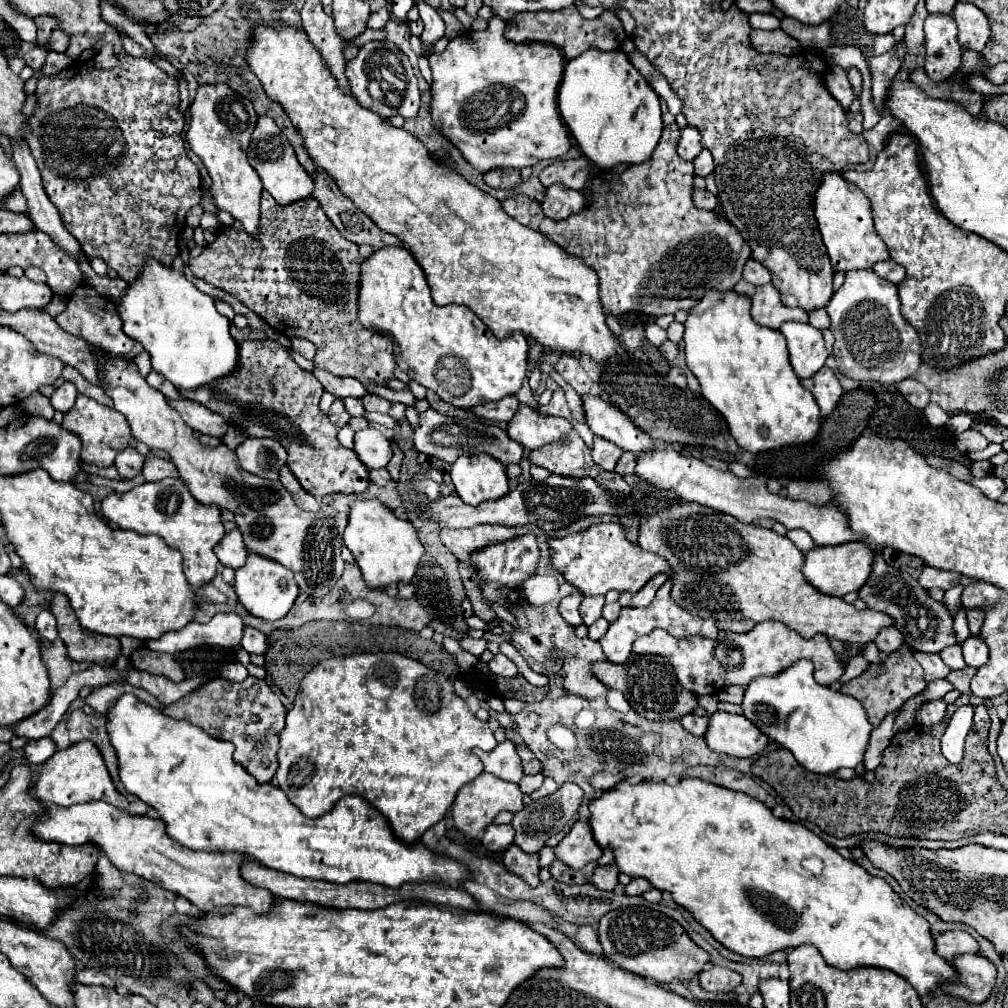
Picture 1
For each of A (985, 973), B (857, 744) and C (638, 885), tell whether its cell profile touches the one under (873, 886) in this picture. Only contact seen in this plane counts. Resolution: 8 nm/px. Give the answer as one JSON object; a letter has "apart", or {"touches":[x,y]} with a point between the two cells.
{"A":{"touches":[958,976]},"B":"apart","C":{"touches":[644,878]}}

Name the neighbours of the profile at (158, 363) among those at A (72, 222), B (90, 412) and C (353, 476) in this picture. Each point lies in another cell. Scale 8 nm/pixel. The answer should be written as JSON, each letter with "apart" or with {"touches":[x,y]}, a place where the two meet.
{"A":{"touches":[146,265]},"B":"apart","C":{"touches":[221,378]}}

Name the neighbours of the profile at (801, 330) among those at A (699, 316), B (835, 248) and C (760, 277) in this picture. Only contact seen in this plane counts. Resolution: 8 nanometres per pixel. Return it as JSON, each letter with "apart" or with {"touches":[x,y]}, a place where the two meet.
{"A":{"touches":[788,355]},"B":"apart","C":"apart"}

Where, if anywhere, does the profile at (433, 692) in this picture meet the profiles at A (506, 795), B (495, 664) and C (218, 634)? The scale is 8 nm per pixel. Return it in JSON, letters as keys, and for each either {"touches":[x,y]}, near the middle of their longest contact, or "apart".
{"A":{"touches":[460,788]},"B":"apart","C":"apart"}

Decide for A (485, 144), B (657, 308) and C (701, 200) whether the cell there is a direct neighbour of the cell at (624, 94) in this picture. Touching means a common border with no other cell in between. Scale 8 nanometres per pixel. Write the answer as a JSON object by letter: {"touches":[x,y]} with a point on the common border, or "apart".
{"A":{"touches":[558,107]},"B":{"touches":[652,151]},"C":"apart"}

